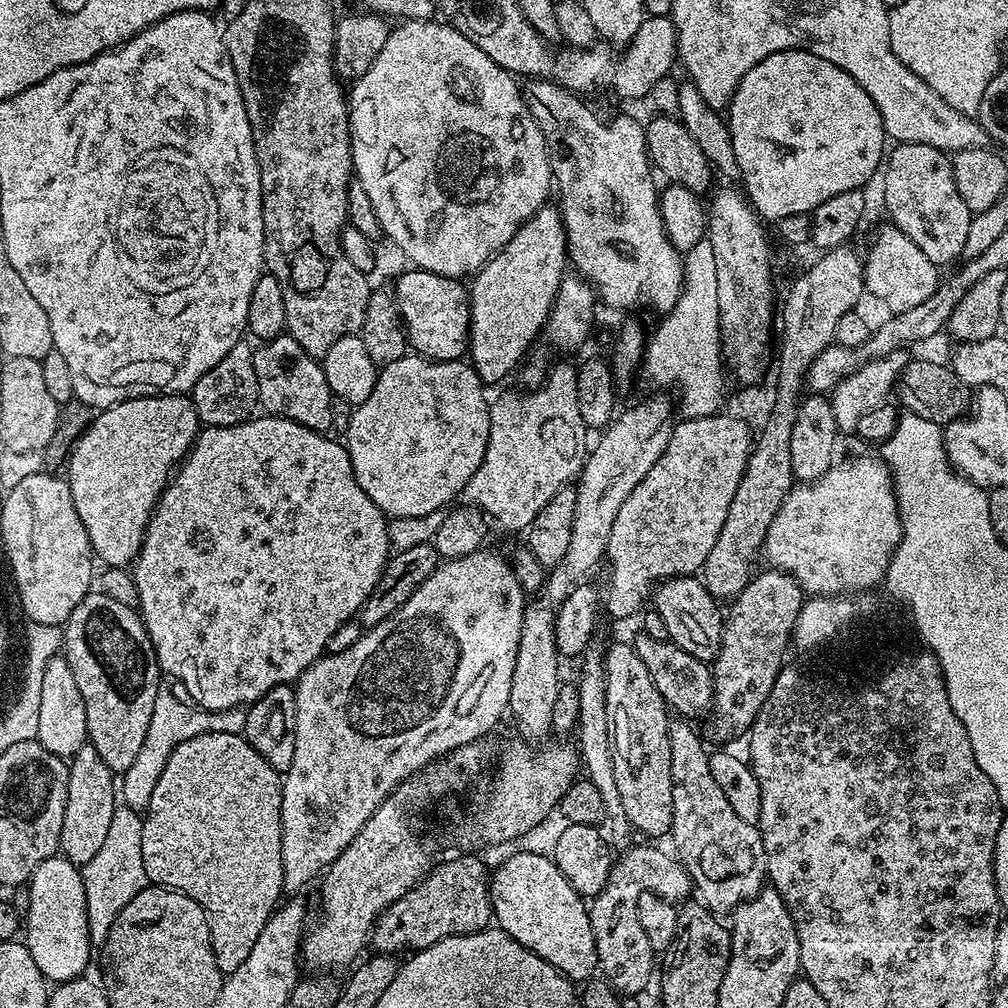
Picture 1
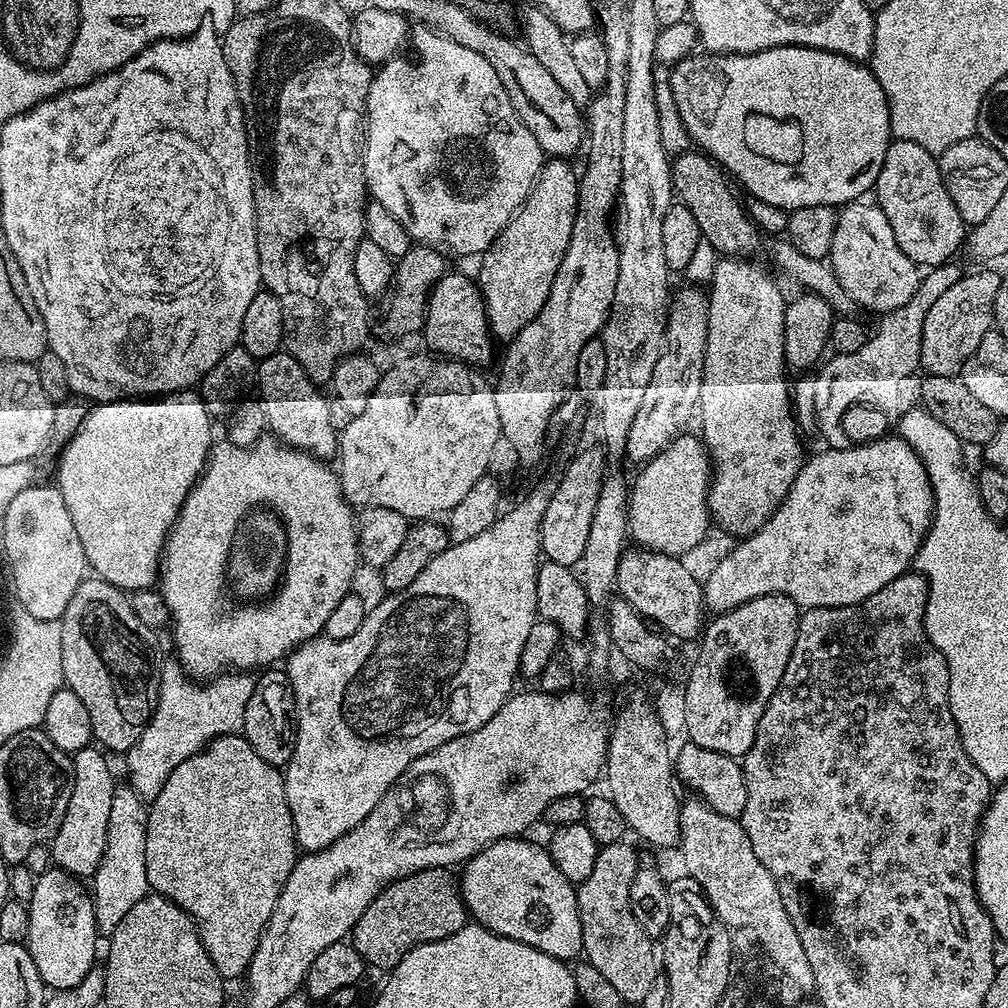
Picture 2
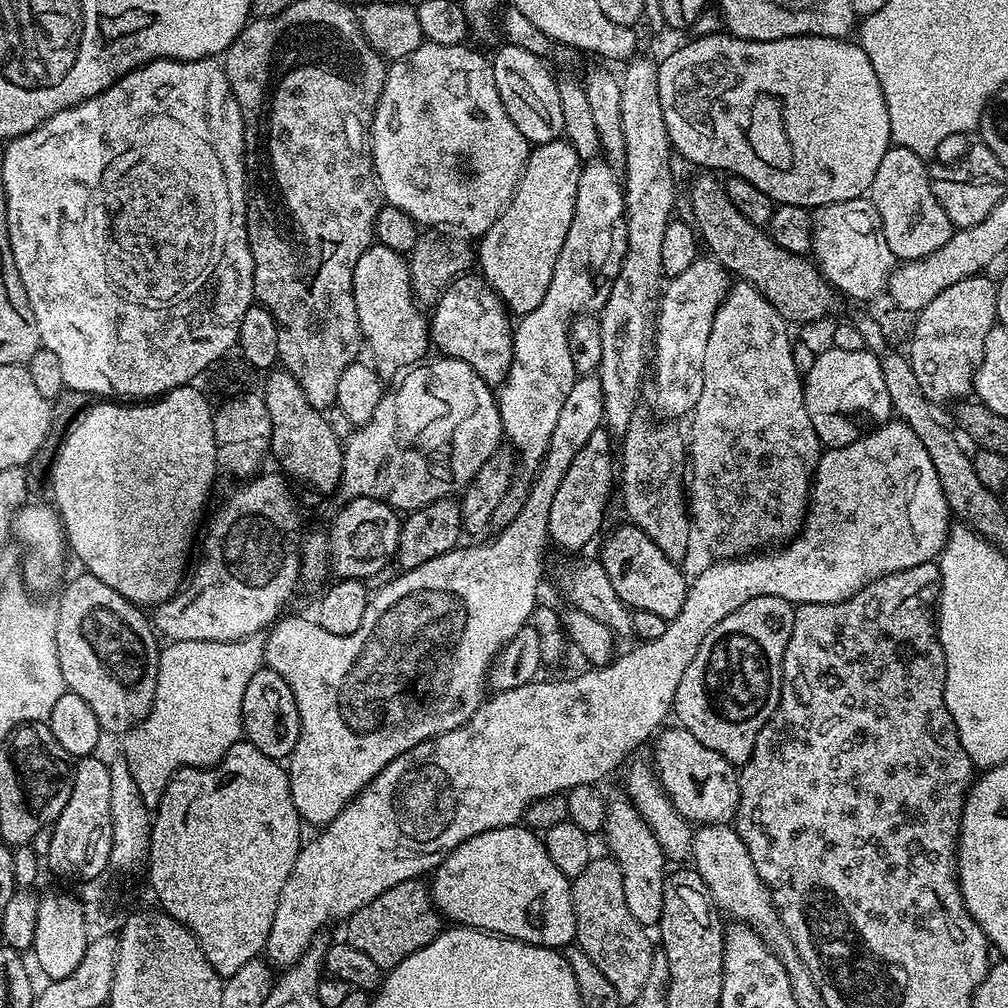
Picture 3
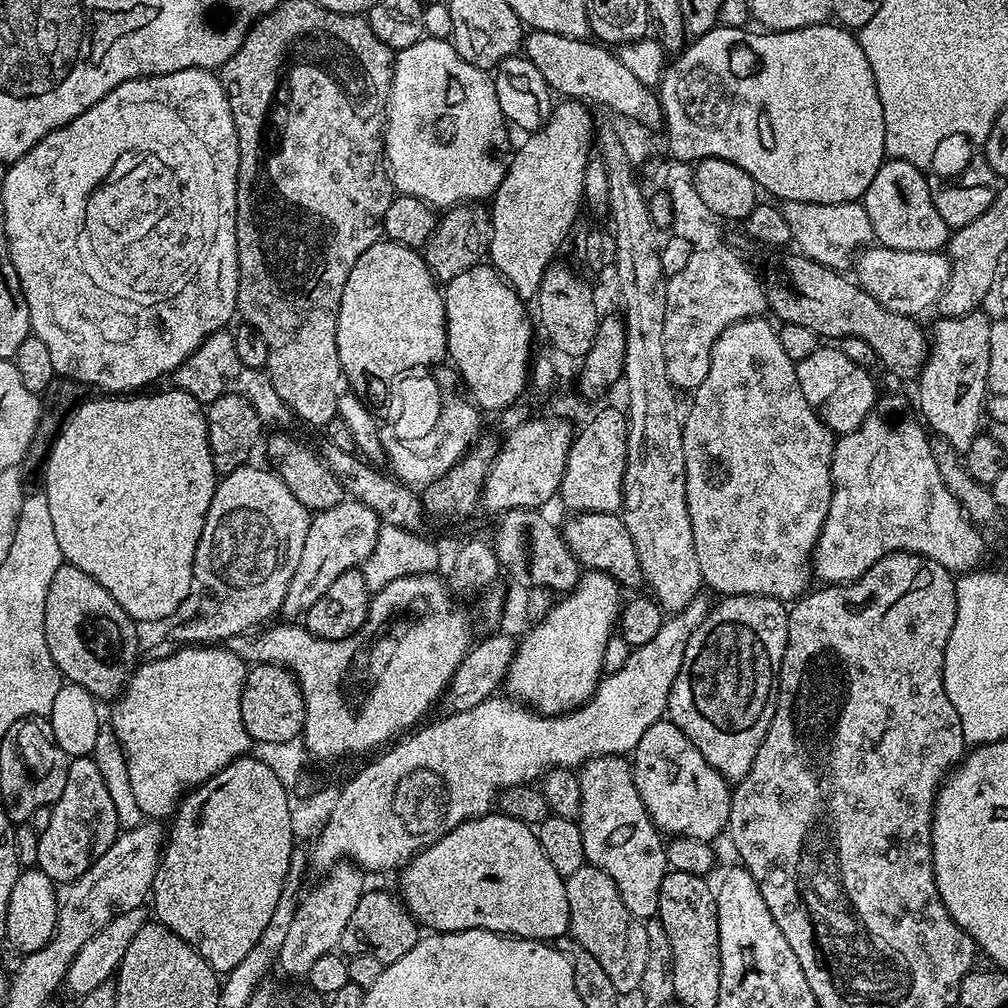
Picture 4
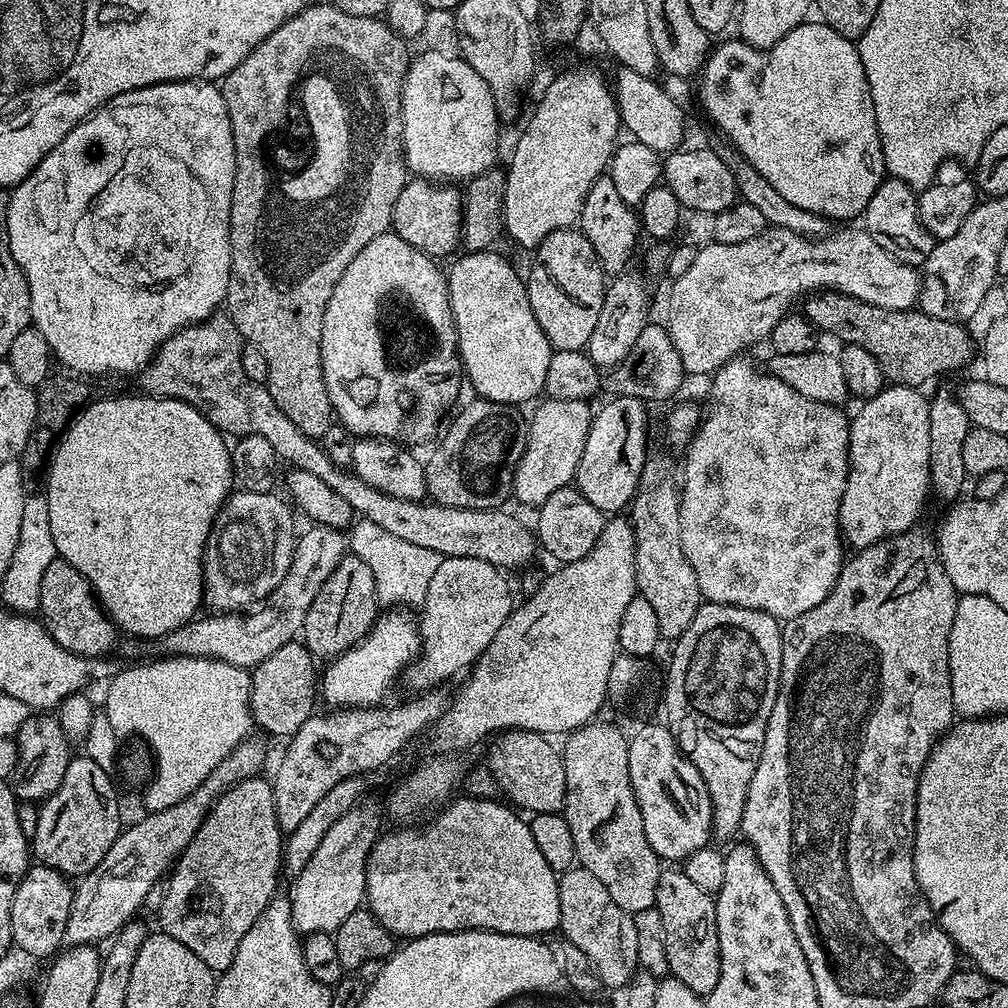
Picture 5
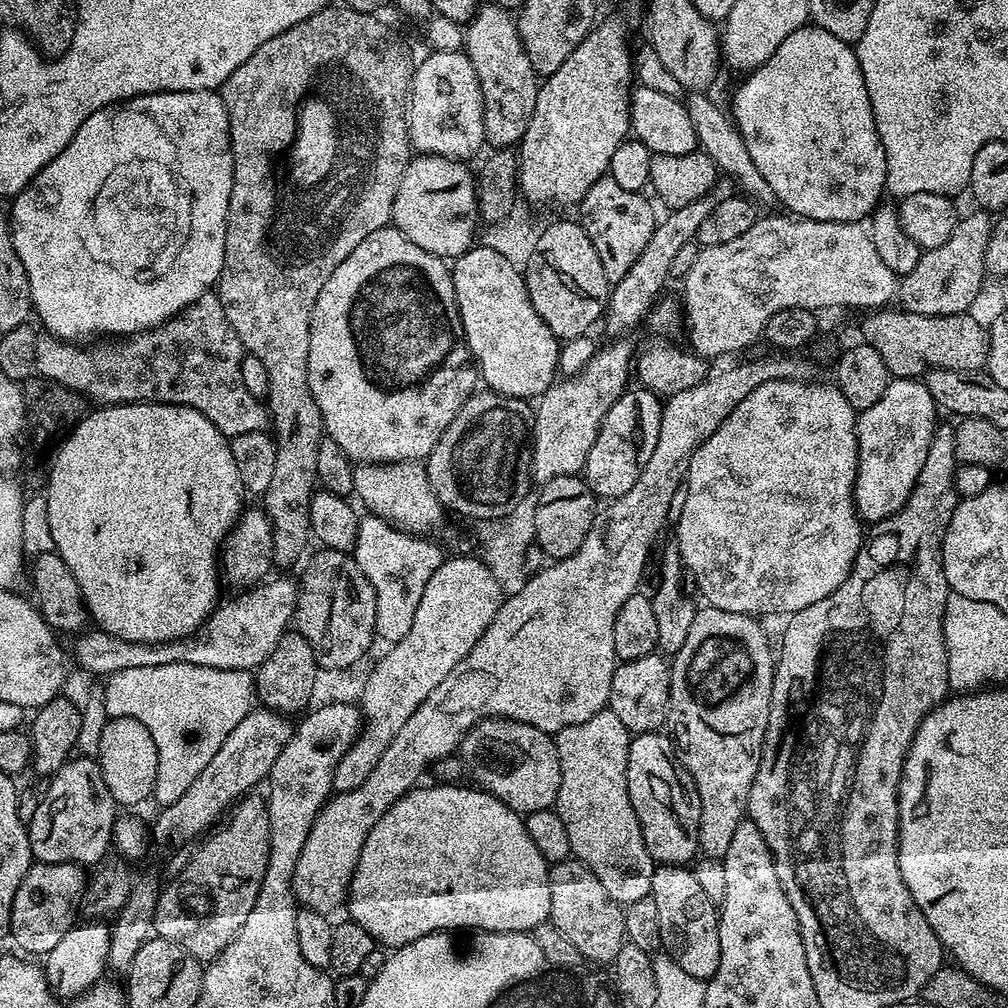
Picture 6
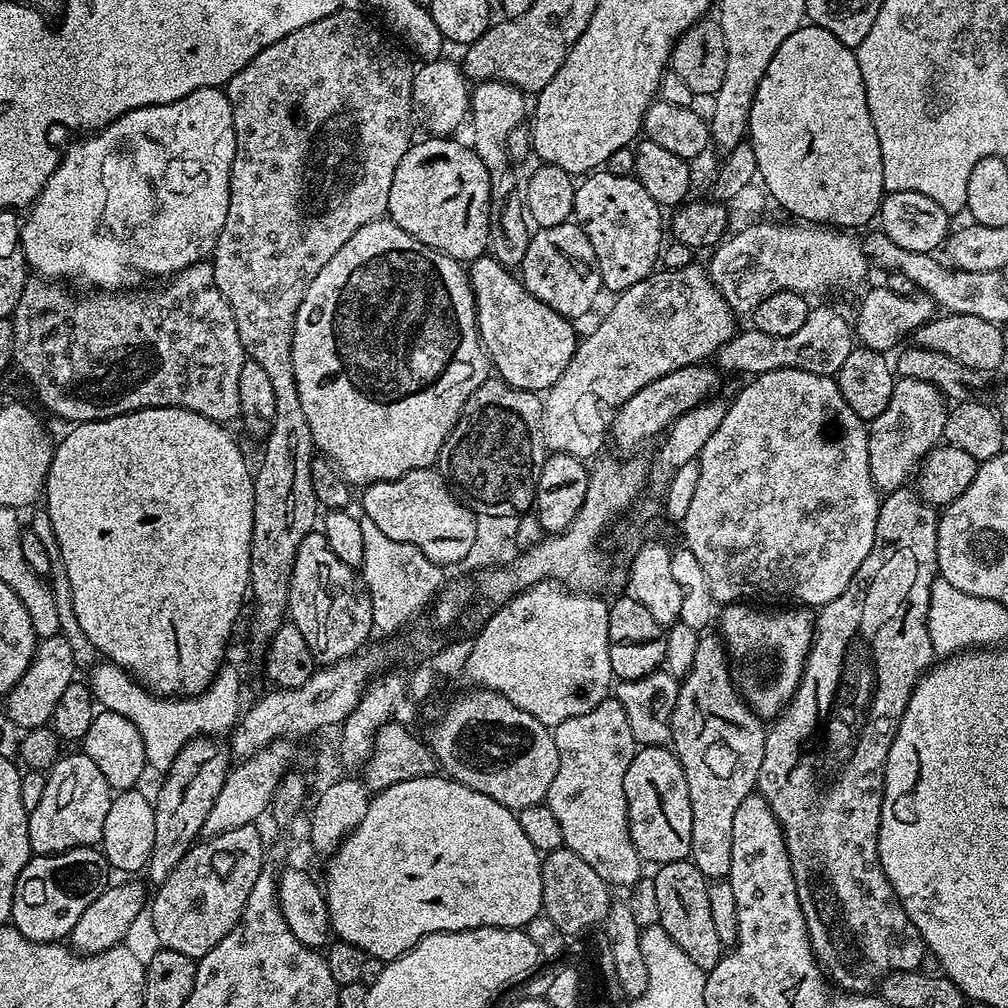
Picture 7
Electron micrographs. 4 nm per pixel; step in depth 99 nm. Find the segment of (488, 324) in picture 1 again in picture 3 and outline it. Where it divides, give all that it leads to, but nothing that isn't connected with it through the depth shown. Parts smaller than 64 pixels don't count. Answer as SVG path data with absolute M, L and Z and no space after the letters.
M561 138L551 140L545 144L537 144L529 151L528 161L524 167L524 173L520 176L520 181L516 187L516 193L512 196L512 200L504 208L504 213L498 217L490 226L490 230L486 230L483 236L478 240L478 272L484 277L484 281L496 291L500 301L504 303L504 307L508 309L513 317L519 318L525 316L530 310L534 310L534 306L538 306L538 302L542 302L542 298L546 298L546 290L550 290L550 277L554 274L554 262L558 262L558 254L562 254L562 242L566 242L566 230L570 230L570 218L574 218L574 198L578 194L578 178L580 177L580 169L582 161L578 153L568 142L567 139Z

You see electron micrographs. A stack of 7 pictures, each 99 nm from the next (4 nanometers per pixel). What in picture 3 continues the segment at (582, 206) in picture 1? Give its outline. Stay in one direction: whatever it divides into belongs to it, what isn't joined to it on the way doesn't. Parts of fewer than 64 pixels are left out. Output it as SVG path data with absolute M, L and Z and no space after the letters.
M501 43L496 53L491 53L490 63L494 70L494 82L502 96L502 106L510 114L510 122L522 130L529 145L545 144L551 140L561 139L565 135L563 124L562 101L559 97L557 77L547 68L539 56L522 50L522 46Z

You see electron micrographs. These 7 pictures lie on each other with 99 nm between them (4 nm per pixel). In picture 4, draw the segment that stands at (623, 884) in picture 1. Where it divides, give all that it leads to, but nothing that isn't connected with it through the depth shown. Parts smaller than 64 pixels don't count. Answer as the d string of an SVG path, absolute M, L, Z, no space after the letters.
M585 862L574 874L566 877L566 902L570 902L570 926L568 931L572 939L578 941L594 958L598 958L602 970L610 977L610 982L620 993L636 992L642 982L642 974L646 974L646 962L650 958L650 946L646 943L646 923L639 920L630 910L626 910L626 902L622 902L622 894L618 894L618 886L614 886L614 878L602 870L598 870Z

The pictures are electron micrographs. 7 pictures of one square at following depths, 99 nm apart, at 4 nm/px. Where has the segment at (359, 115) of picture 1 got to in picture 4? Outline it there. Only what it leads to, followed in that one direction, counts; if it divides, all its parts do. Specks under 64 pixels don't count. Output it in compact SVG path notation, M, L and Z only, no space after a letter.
M425 38L414 42L414 46L406 46L395 53L392 66L392 85L388 99L388 122L384 126L384 158L392 187L399 195L418 198L423 204L436 210L447 210L458 204L469 202L488 202L495 196L508 169L510 153L513 151L514 144L508 141L510 125L502 114L502 106L498 106L498 98L501 93L498 91L497 81L493 77L491 80L488 76L491 75L485 69L472 66L466 62L465 58L460 57L451 39Z

